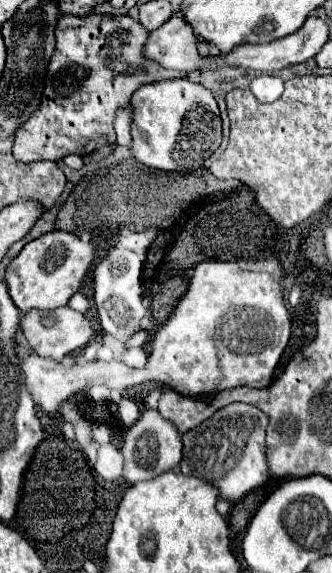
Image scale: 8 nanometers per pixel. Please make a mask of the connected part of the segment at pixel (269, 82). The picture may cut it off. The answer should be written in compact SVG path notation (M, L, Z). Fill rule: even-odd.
M258 75L250 83L250 91L262 103L276 101L284 91L284 81L278 75Z

